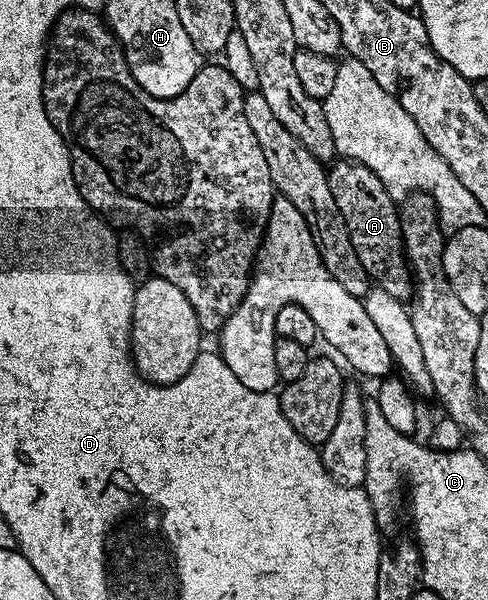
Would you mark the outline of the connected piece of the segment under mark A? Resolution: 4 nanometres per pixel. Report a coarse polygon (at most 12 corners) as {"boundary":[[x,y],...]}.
{"boundary":[[362,164],[328,167],[364,272],[412,297],[397,202]]}

